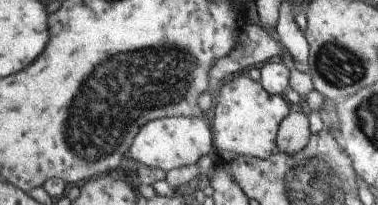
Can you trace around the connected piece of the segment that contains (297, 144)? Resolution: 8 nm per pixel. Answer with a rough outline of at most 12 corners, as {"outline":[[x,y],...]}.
{"outline":[[297,106],[278,131],[278,149],[303,151],[312,135],[307,110]]}

